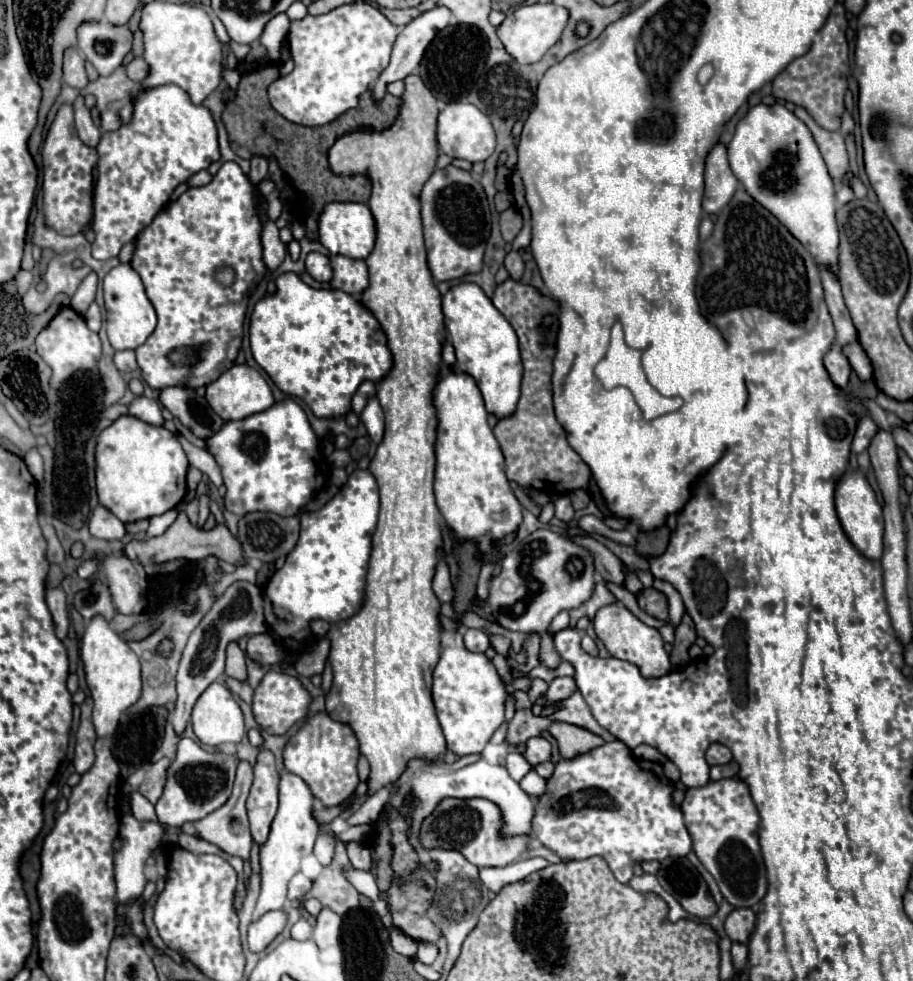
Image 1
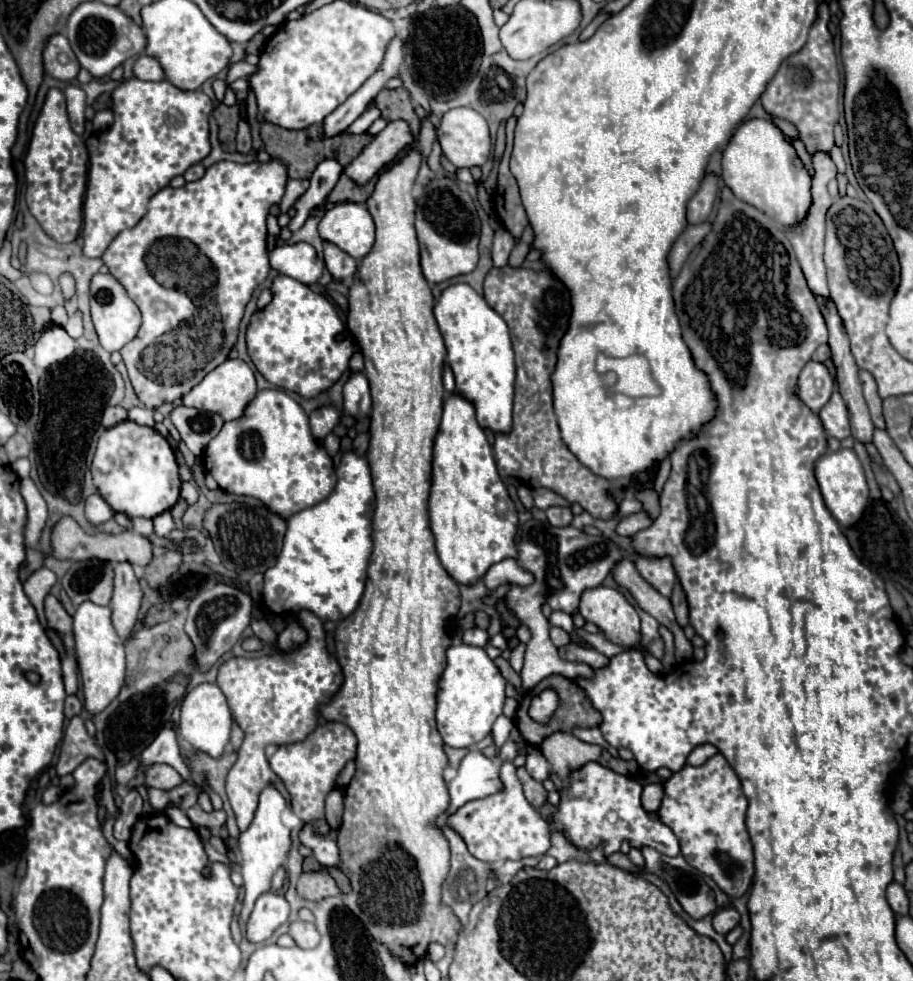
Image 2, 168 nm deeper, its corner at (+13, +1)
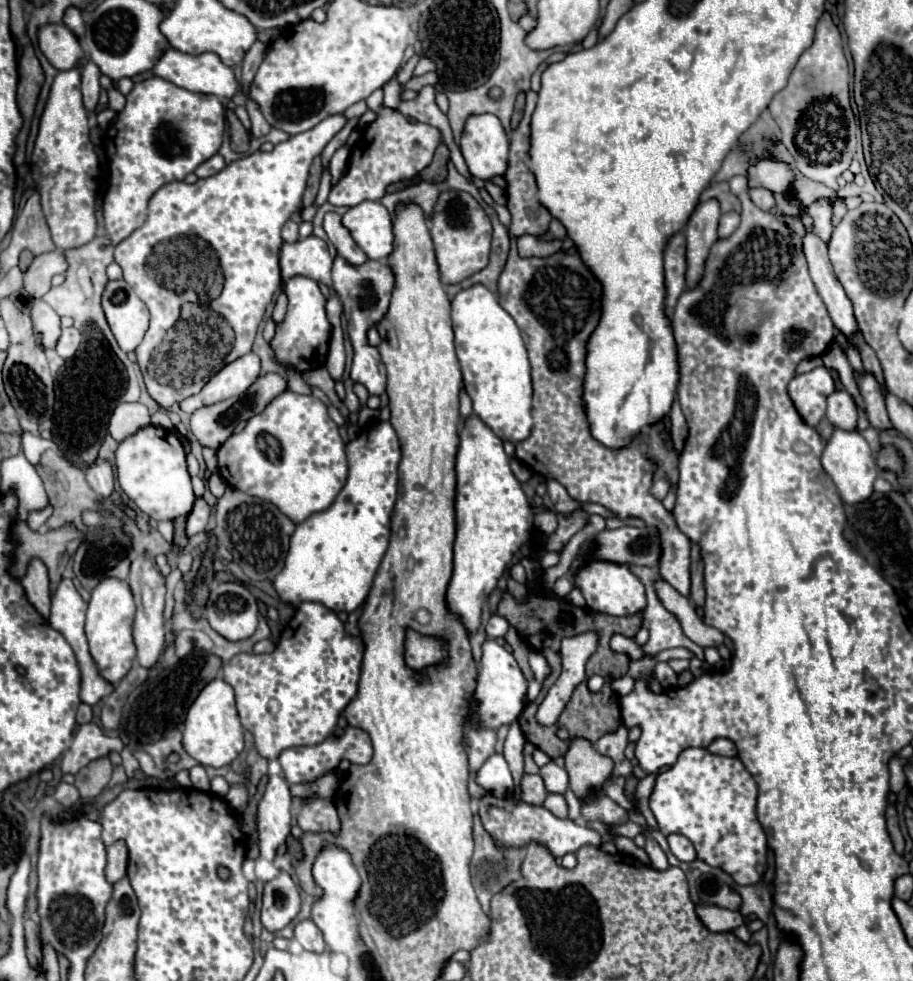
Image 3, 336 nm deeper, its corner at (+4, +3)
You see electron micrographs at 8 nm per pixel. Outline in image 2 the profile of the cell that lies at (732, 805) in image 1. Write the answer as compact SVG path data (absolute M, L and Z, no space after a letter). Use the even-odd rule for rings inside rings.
M723 754L711 756L703 766L685 766L681 772L675 772L665 782L665 798L657 816L663 824L667 824L681 844L681 854L685 860L697 868L699 872L707 874L729 898L741 898L753 880L753 846L745 828L745 814L747 814L747 798L741 790L741 782Z

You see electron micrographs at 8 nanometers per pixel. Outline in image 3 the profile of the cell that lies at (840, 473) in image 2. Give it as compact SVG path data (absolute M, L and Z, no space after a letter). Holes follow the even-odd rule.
M836 428L824 448L822 466L824 466L826 474L834 480L834 484L840 492L840 498L844 502L864 502L864 498L868 498L872 494L872 484L878 476L878 468L872 458L872 450L870 450L868 442L864 440L864 436L858 430Z

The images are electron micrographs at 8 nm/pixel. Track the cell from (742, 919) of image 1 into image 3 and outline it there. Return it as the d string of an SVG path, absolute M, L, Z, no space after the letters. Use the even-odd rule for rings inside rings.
M698 904L696 914L710 932L732 932L744 924L744 918L740 912L712 906L712 904Z

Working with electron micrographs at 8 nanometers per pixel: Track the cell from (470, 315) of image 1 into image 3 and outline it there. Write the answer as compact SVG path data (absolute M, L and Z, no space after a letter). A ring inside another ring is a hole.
M474 284L452 300L452 328L456 354L464 376L464 390L472 398L474 414L498 436L514 444L532 432L532 378L522 334L512 316L498 304L496 294Z

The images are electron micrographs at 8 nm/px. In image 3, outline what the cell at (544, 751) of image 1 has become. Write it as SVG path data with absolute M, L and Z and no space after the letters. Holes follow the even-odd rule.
M552 760L540 768L540 776L544 780L544 786L552 794L564 794L568 790L568 774L564 768L556 766Z

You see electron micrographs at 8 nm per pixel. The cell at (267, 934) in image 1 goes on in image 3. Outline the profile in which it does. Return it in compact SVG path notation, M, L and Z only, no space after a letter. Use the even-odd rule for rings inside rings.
M280 872L264 884L262 892L262 926L278 932L288 926L300 912L300 892L288 872Z

